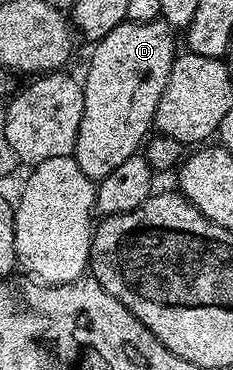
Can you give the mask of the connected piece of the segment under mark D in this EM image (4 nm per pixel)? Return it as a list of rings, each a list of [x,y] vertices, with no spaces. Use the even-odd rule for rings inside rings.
[[[161,19],[146,23],[132,23],[125,20],[115,26],[106,37],[95,42],[86,77],[84,76],[82,81],[84,88],[83,115],[72,154],[80,169],[90,180],[104,179],[118,165],[122,165],[127,157],[137,154],[139,147],[147,138],[155,120],[161,93],[169,81],[169,74],[172,72],[176,56],[174,35],[173,28]]]

